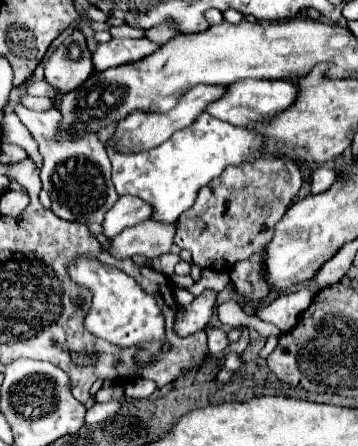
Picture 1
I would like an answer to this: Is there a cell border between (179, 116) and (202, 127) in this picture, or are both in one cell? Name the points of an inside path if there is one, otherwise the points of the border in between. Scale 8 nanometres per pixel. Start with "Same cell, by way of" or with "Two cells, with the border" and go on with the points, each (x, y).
Two cells, with the border (108, 150), (118, 153), (137, 153), (143, 150), (152, 150), (169, 140), (175, 132), (190, 126), (202, 113), (205, 113)

